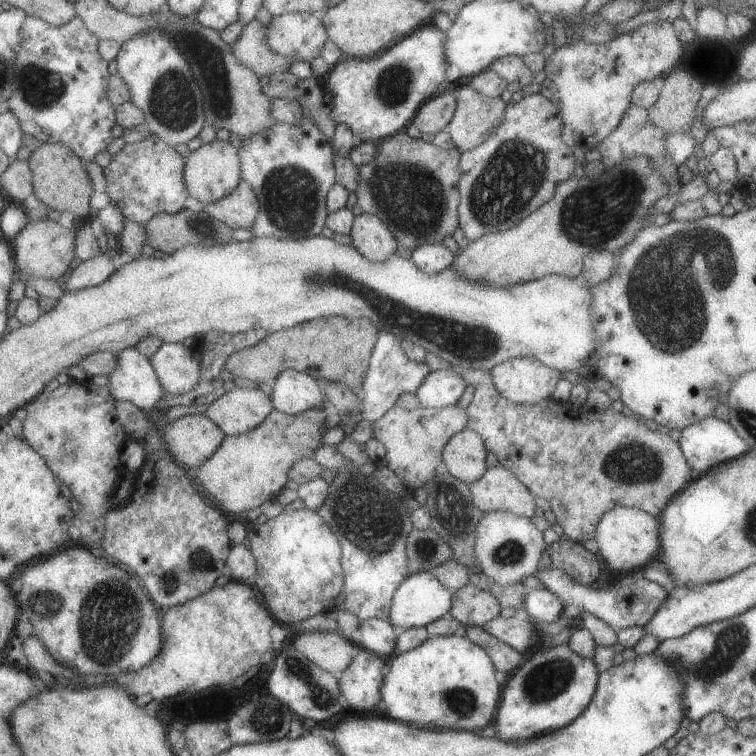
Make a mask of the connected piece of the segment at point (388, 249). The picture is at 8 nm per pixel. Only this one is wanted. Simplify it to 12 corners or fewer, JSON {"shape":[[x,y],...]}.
{"shape":[[379,216],[356,217],[351,244],[374,263],[399,248]]}

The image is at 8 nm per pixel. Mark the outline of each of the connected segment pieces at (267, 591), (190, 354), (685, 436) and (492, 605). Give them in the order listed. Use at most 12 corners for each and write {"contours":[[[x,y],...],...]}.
{"contours":[[[284,508],[248,532],[255,587],[280,624],[337,610],[339,537]],[[164,342],[151,360],[166,392],[202,380],[197,348]],[[702,418],[680,433],[700,474],[747,453],[729,422]],[[467,584],[454,592],[451,614],[463,624],[499,617],[500,601]]]}

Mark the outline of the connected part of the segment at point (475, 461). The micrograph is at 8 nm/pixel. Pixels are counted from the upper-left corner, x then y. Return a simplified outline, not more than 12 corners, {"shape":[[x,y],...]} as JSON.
{"shape":[[467,428],[444,450],[447,470],[468,485],[483,478],[486,443]]}

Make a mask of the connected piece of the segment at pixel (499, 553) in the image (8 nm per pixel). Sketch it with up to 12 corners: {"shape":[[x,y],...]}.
{"shape":[[484,513],[476,551],[498,585],[537,572],[545,542],[527,517]]}

